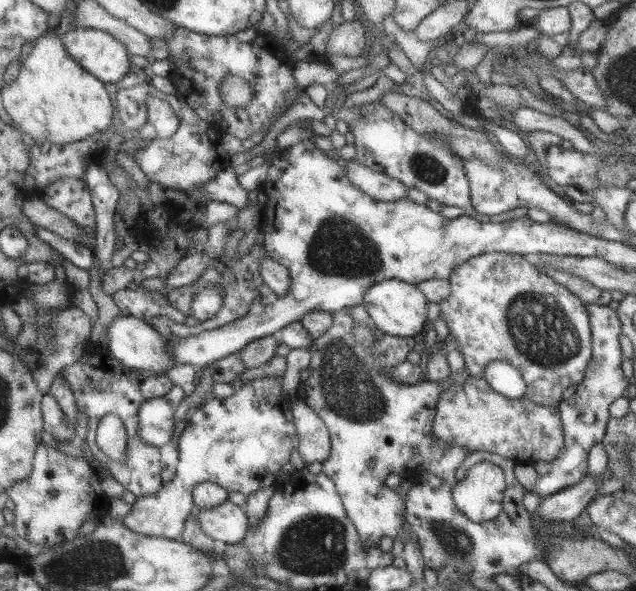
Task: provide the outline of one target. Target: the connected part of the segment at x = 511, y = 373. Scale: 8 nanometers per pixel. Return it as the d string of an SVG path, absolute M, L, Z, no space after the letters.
M494 360L494 362L490 362L484 368L483 378L502 396L512 399L525 396L527 384L522 373L505 360Z

